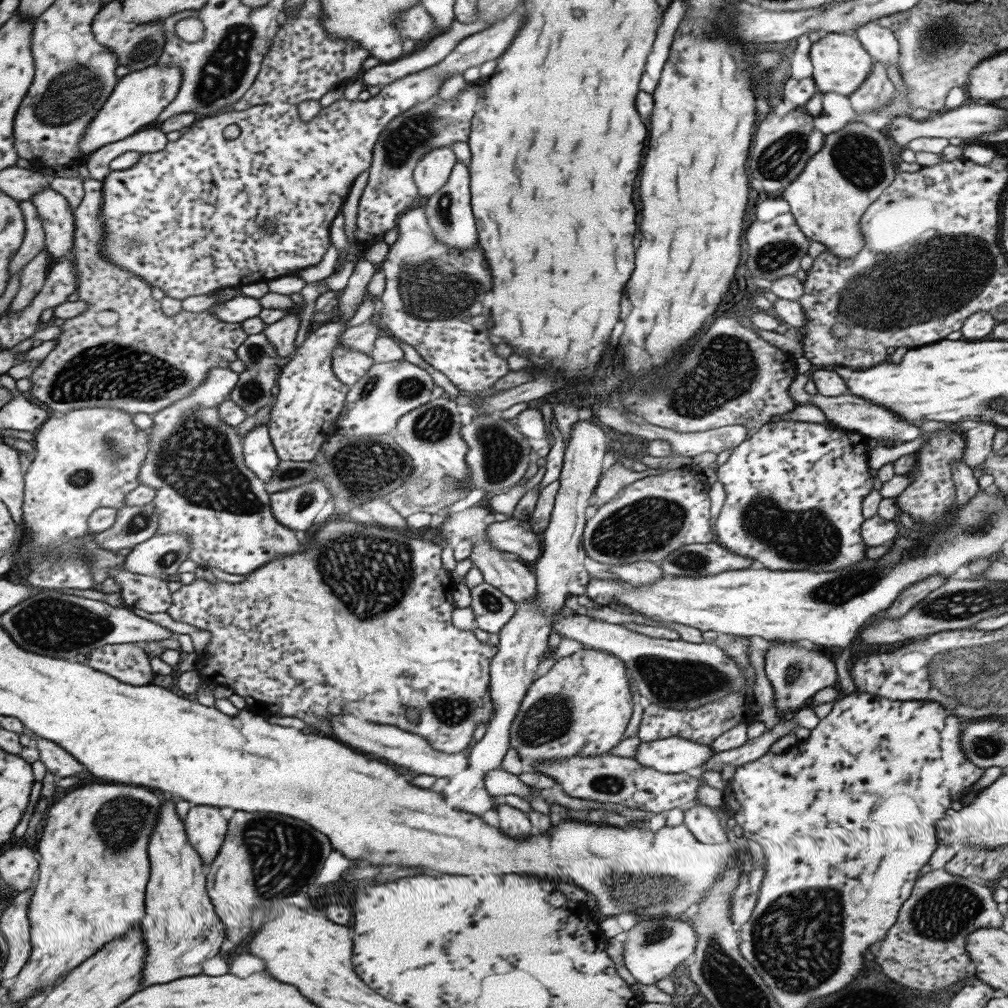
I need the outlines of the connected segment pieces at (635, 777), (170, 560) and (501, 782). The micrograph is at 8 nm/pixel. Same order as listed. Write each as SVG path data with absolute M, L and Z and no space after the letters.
M609 754L585 758L572 756L571 759L555 764L534 765L526 771L537 771L547 775L561 785L564 794L572 798L593 800L601 804L619 804L637 807L650 813L662 812L670 808L688 809L695 797L697 785L705 783L697 773L663 773L638 764L634 758L623 758Z
M155 534L136 544L125 556L123 570L157 577L173 574L187 560L191 545L186 534Z
M493 769L483 773L483 786L489 795L495 799L502 799L504 796L515 795L529 803L531 796L536 796L539 789L528 787L513 775L501 769Z

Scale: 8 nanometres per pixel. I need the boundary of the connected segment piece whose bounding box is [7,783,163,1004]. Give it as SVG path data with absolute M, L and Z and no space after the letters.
M88 783L72 787L61 800L48 808L47 822L37 844L37 852L41 856L37 872L39 878L33 883L35 888L27 905L31 952L16 974L17 980L8 988L7 996L11 1004L27 1000L39 991L52 987L75 966L101 950L103 944L121 938L127 930L133 930L139 924L144 916L143 890L150 876L146 846L162 802L145 788L117 783Z

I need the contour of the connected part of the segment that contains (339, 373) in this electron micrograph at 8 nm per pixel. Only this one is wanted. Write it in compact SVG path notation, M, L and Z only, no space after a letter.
M341 342L335 343L331 358L333 374L348 387L351 387L360 376L363 376L369 370L369 366L374 363L368 353L347 349L341 345Z

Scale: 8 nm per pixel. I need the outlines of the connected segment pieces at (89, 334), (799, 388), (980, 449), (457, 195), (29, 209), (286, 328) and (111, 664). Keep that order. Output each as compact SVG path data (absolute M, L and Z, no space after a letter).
M89 178L82 182L83 198L73 209L73 244L70 254L78 275L79 300L85 301L85 310L78 316L65 319L62 332L55 339L56 345L41 360L41 364L29 374L32 388L29 393L55 413L79 410L79 408L117 408L129 415L143 412L153 415L165 406L187 398L207 378L209 368L227 368L236 359L235 350L248 335L237 324L220 322L212 309L225 300L238 296L239 287L223 288L213 294L215 303L203 312L193 314L181 309L175 316L165 316L159 301L151 297L151 287L141 278L124 270L109 260L101 251L103 223L101 223L101 185Z
M797 374L791 380L789 387L790 398L795 401L795 406L805 403L817 405L831 425L850 431L857 431L871 439L883 437L888 445L915 440L922 432L920 427L909 423L909 421L905 421L897 413L893 413L893 411L885 409L885 407L879 406L877 403L873 403L873 401L854 396L853 394L839 397L823 397L819 394L814 396L807 395L804 390L805 382L807 381L808 377L805 374Z
M981 422L974 428L971 428L962 433L965 440L963 447L963 462L973 468L978 468L987 454L991 452L991 439L997 430L993 423Z
M456 161L451 168L447 182L435 194L426 199L423 205L425 206L423 214L425 214L427 226L431 228L435 240L445 244L449 251L453 248L453 251L463 253L471 250L473 244L478 242L477 229L470 209L469 170L467 170L467 165Z
M31 201L19 202L23 218L25 218L25 238L19 246L17 254L11 258L9 272L17 272L21 266L25 266L35 254L41 251L44 246L44 230L41 227L41 219L37 216L35 205Z
M293 307L286 310L286 316L269 324L263 330L267 342L271 342L275 354L279 356L281 362L291 356L295 350L293 340L298 330L298 320L300 310Z
M134 644L103 645L94 648L87 654L83 663L123 683L135 686L150 684L155 675L149 667L147 650Z

